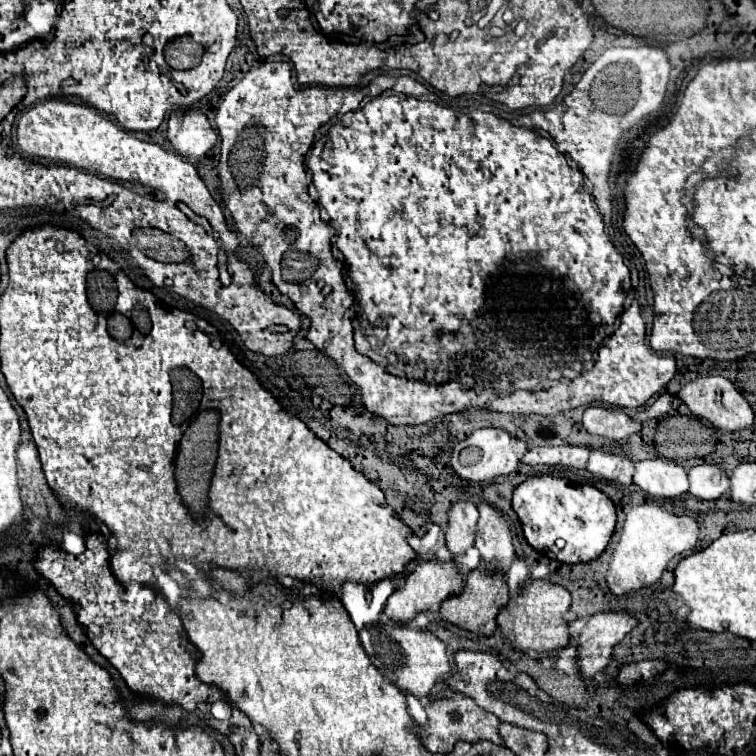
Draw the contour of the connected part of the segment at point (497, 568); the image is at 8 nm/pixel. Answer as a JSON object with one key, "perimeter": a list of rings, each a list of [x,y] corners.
{"perimeter":[[[479,504],[479,524],[475,548],[481,552],[487,572],[503,572],[515,562],[515,550],[511,544],[511,532],[507,520],[489,504]]]}

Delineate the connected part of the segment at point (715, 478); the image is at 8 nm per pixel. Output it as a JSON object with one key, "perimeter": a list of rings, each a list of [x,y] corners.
{"perimeter":[[[715,464],[693,466],[687,470],[689,494],[699,500],[717,500],[727,492],[727,474]]]}

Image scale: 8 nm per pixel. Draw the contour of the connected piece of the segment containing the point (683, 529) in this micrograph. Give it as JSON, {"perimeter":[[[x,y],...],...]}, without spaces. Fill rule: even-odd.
{"perimeter":[[[643,504],[633,508],[625,518],[621,540],[609,562],[609,570],[605,576],[609,592],[615,596],[623,596],[655,584],[667,568],[667,562],[673,556],[691,550],[697,544],[697,536],[699,526],[689,516],[675,516],[655,504]]]}

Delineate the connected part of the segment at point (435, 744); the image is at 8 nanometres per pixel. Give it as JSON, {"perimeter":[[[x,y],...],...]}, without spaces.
{"perimeter":[[[443,698],[443,700],[433,700],[425,706],[429,722],[425,726],[417,726],[417,732],[423,738],[423,746],[431,752],[441,752],[447,754],[455,742],[465,740],[465,742],[479,742],[479,740],[489,740],[493,744],[505,744],[503,738],[499,736],[499,726],[501,722],[495,720],[493,714],[487,714],[483,708],[479,708],[471,698]]]}

